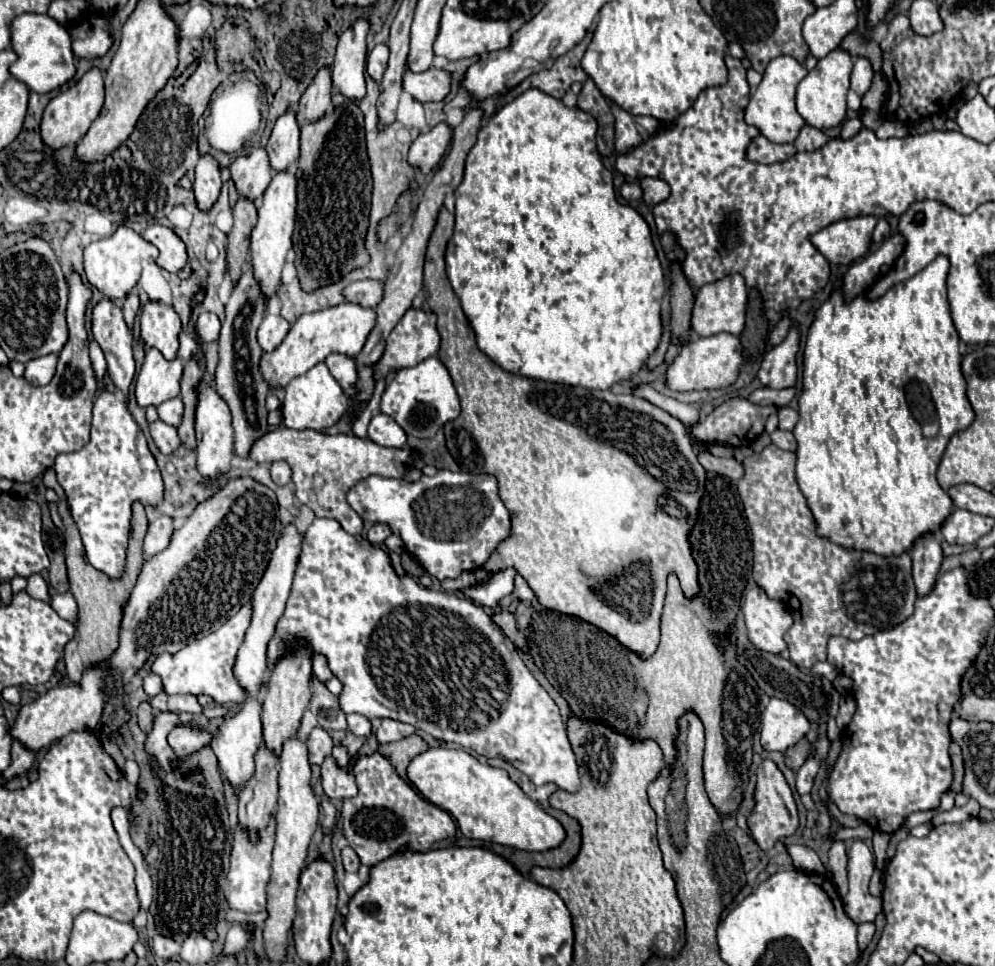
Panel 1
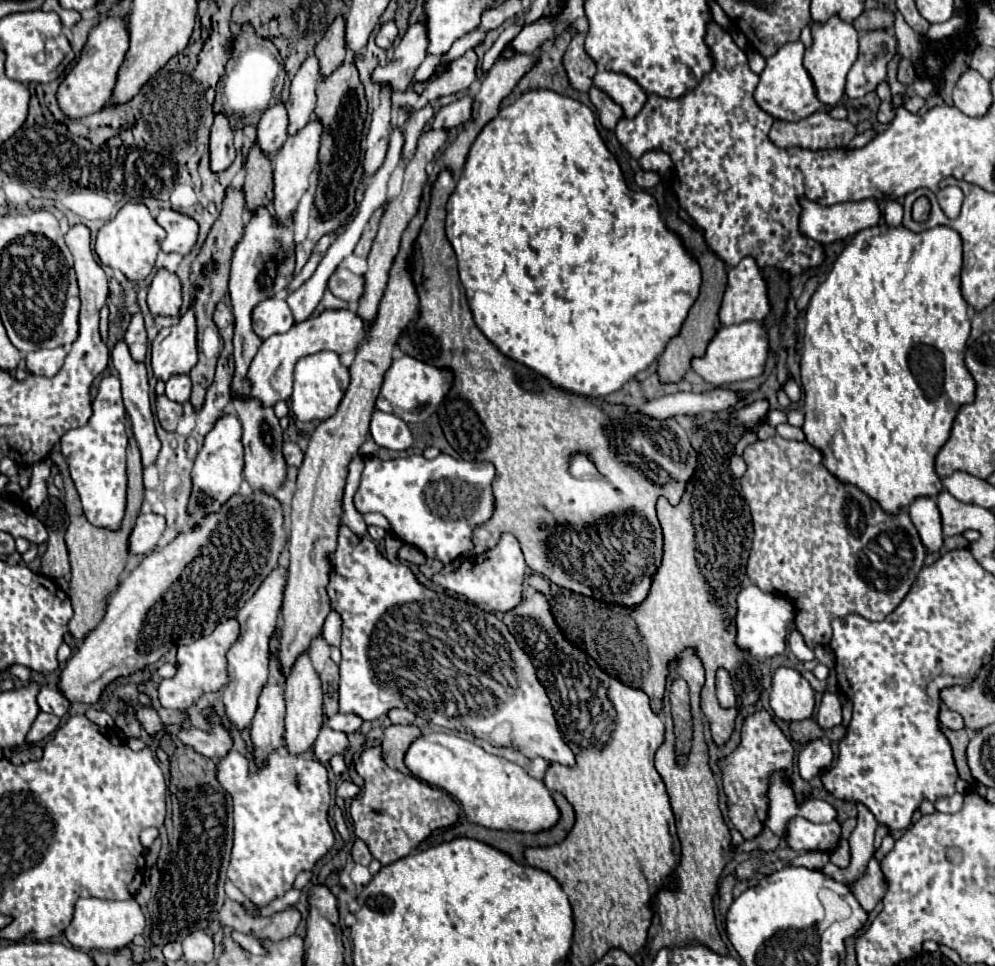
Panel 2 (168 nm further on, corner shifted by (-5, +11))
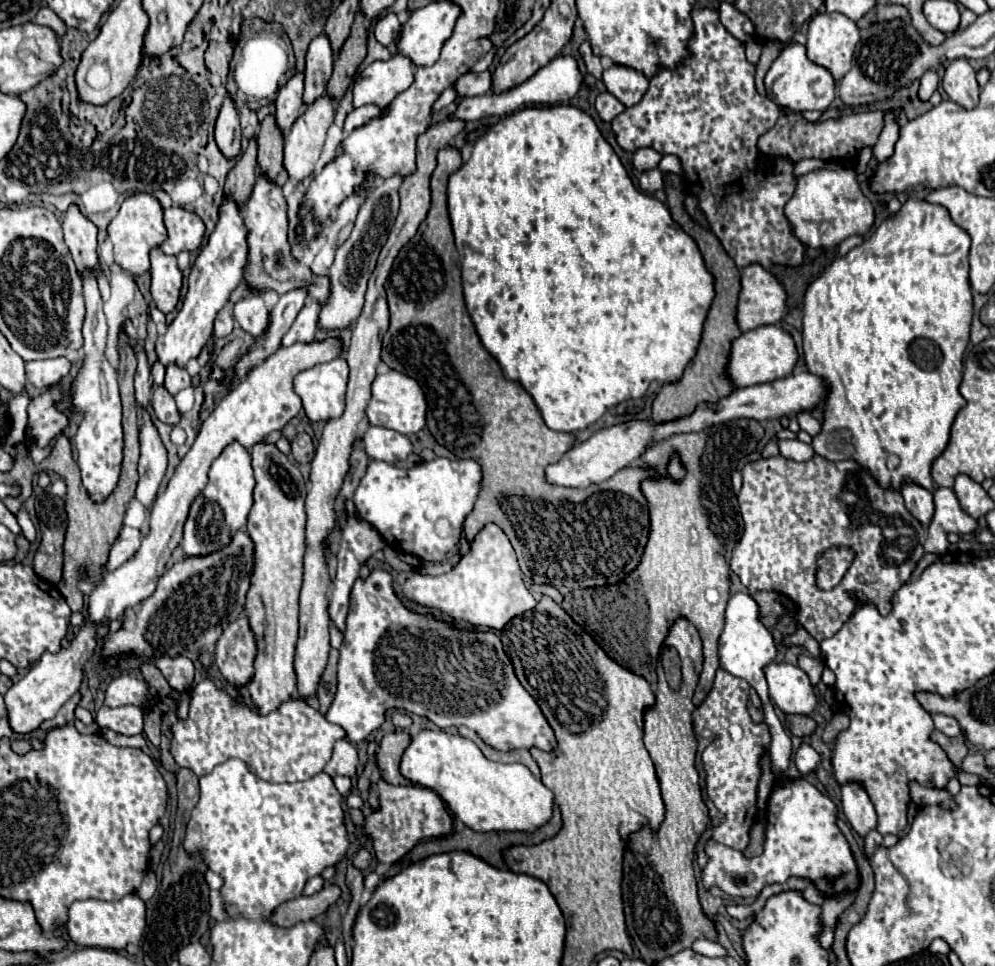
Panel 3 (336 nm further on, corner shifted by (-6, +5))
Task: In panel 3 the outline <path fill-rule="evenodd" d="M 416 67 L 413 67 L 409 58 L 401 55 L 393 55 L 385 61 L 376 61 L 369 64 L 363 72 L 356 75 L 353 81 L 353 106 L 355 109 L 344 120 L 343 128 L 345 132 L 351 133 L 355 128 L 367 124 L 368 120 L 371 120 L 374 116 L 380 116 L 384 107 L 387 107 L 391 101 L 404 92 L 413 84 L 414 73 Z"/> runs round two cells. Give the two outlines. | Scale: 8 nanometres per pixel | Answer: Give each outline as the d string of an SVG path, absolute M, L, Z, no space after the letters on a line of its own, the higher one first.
M401 55L372 62L354 78L353 106L355 109L369 104L387 107L395 96L413 84L415 70L409 58Z
M373 104L354 109L353 112L347 115L347 118L344 120L345 124L343 124L343 128L345 129L345 132L347 134L351 133L355 128L359 128L363 126L363 124L367 124L367 121L371 120L374 116L380 116L383 109L384 107Z

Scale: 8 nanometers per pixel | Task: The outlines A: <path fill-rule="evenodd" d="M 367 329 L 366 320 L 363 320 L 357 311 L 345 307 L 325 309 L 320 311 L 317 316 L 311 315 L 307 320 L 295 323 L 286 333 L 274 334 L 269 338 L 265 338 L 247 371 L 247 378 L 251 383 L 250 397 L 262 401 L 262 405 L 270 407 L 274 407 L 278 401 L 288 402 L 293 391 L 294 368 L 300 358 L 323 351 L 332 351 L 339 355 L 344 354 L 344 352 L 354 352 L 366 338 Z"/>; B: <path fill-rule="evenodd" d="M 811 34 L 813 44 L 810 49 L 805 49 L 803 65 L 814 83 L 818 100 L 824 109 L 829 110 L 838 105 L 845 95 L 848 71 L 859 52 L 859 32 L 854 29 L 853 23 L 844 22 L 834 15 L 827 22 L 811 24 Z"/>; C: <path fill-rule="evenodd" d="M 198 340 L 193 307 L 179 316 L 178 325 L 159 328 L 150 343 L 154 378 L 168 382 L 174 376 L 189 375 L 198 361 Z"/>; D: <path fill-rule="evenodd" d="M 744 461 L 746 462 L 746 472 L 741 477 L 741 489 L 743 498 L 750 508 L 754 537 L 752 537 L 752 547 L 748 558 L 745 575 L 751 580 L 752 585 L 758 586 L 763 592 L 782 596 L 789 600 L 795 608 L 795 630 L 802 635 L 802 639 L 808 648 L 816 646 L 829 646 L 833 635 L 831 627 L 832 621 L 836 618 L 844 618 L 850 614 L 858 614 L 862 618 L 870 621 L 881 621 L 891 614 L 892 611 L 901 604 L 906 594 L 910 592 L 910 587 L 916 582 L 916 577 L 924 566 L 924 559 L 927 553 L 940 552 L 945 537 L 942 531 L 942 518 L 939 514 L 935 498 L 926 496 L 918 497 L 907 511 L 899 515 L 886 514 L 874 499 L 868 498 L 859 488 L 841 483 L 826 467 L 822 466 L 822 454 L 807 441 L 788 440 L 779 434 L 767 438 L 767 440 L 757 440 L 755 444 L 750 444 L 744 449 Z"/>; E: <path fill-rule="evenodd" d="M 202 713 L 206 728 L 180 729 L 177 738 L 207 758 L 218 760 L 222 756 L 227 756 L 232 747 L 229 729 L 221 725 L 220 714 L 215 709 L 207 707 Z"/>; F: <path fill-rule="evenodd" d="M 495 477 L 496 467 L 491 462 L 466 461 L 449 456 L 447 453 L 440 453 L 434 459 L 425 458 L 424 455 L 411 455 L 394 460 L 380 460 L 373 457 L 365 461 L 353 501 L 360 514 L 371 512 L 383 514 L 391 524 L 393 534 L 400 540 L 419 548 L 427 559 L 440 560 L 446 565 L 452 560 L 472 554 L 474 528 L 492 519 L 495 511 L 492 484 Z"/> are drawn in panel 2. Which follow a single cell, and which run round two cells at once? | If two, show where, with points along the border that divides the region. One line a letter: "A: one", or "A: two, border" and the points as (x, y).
A: one
B: one
C: one
D: two, border (907, 511), (921, 544), (927, 552)
E: one
F: one

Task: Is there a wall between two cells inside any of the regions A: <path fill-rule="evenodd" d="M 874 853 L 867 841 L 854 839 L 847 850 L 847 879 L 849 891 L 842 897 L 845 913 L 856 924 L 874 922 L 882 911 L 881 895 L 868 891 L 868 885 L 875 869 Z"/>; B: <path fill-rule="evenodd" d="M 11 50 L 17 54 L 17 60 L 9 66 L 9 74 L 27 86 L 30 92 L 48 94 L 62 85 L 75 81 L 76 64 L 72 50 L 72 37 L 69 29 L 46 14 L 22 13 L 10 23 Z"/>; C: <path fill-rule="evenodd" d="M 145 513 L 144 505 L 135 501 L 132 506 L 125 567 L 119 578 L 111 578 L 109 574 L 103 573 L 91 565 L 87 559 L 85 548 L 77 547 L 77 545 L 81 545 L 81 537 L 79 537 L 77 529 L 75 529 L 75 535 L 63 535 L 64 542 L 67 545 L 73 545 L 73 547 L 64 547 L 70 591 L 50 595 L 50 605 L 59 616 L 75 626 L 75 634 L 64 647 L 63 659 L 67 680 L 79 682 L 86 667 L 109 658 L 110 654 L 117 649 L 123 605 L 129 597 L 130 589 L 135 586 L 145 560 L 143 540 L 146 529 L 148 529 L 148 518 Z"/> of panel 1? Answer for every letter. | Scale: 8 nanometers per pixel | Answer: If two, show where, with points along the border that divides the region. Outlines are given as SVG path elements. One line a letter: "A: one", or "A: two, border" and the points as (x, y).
A: one
B: one
C: two, border (70, 591), (77, 608), (74, 624)

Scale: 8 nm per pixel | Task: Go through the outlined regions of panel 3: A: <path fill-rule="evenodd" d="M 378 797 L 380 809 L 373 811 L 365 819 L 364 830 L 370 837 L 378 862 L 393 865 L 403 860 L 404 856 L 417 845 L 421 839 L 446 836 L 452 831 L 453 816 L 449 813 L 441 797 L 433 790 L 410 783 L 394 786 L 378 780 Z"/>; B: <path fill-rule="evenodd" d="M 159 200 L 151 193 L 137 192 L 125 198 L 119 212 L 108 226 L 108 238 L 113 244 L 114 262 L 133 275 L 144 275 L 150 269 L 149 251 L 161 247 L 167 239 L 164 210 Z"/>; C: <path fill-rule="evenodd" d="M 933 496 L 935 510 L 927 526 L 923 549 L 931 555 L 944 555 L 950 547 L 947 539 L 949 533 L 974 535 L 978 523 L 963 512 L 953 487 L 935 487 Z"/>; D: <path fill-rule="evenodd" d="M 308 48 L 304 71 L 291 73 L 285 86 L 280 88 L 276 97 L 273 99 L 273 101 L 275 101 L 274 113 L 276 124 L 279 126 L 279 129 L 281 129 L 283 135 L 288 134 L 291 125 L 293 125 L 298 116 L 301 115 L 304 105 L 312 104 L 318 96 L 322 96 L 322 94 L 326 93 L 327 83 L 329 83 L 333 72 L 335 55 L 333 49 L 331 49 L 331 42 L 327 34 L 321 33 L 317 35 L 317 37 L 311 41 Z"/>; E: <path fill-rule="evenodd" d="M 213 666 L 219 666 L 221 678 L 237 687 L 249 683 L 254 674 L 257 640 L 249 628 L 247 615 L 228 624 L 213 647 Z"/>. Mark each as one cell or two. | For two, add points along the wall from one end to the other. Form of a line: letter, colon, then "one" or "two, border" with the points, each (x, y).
A: one
B: one
C: one
D: two, border (304, 71), (302, 93), (302, 102), (304, 104)
E: one

